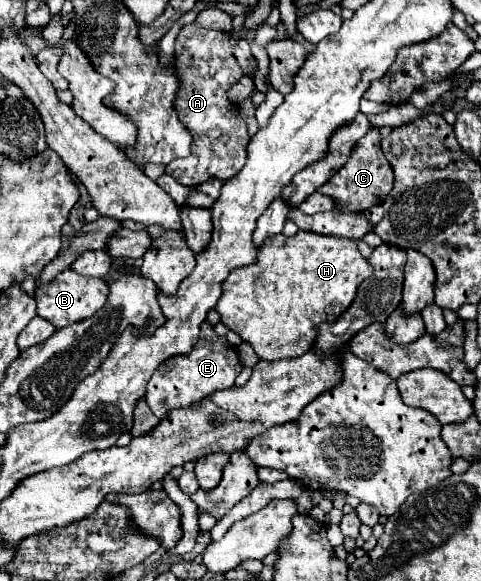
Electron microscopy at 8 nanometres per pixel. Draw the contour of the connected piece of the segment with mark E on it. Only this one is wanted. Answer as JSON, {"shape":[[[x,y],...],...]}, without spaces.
{"shape":[[[203,334],[197,340],[197,344],[193,346],[193,350],[185,356],[173,356],[169,360],[165,360],[165,364],[161,364],[161,368],[157,368],[157,372],[151,376],[149,384],[147,384],[147,394],[145,400],[149,404],[149,408],[153,410],[153,414],[157,418],[163,418],[165,414],[169,414],[175,408],[187,408],[189,404],[195,404],[197,400],[223,390],[223,388],[231,388],[235,384],[237,374],[241,372],[241,362],[235,354],[235,350],[231,348],[231,344],[213,334]]]}

